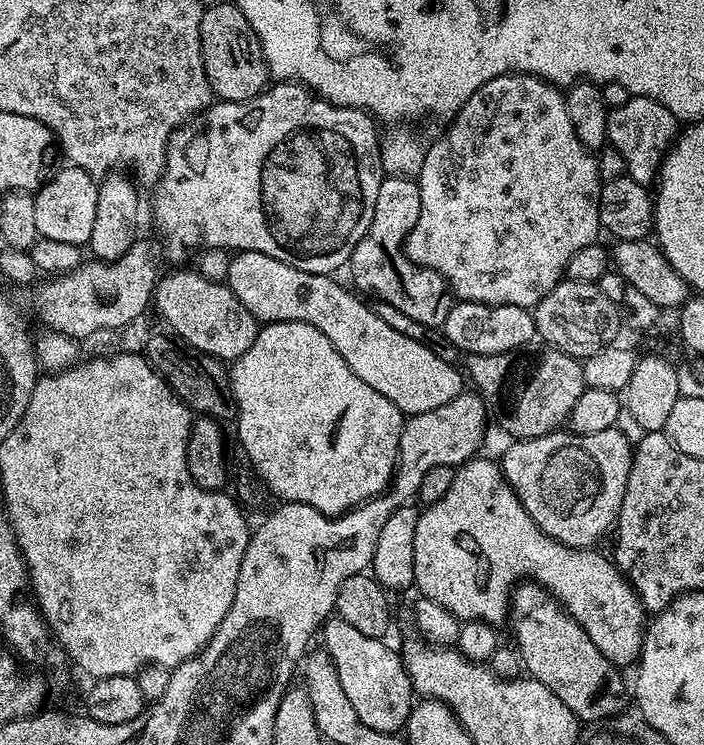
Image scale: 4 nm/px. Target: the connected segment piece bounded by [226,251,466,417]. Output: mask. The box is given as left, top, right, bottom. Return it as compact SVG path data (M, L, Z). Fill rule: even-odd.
M237 251L229 262L226 283L258 322L306 322L314 326L314 330L322 330L322 334L330 338L330 346L346 358L346 366L350 366L366 386L374 386L378 394L390 398L405 417L446 406L446 402L465 391L466 380L457 365L442 362L442 358L438 358L434 350L426 350L422 342L414 342L414 338L390 330L390 326L378 318L375 307L368 305L367 308L355 291L347 292L332 279L336 278L323 272L303 272L286 266L266 254Z

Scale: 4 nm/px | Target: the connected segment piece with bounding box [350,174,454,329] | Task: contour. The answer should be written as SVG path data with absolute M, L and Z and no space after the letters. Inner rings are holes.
M385 175L378 186L378 198L374 198L374 218L370 222L366 234L362 234L358 246L354 246L350 269L352 268L352 280L357 284L355 287L361 293L369 292L376 300L390 302L390 306L402 310L402 314L406 314L406 318L414 318L414 322L422 322L422 326L439 329L446 322L446 314L452 309L454 303L448 283L434 270L422 268L408 259L404 249L414 222L418 222L419 209L419 183L406 176Z

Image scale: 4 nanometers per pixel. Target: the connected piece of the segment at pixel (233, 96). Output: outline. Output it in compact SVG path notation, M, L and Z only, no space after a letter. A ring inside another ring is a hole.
M225 2L222 6L207 6L202 14L200 27L202 42L202 66L212 87L213 97L230 102L242 102L265 91L270 77L262 46L246 22L246 14L235 3Z

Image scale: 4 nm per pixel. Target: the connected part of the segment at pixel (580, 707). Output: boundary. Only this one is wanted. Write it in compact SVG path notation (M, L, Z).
M535 582L517 583L510 601L510 624L511 620L523 671L554 690L577 718L599 722L625 711L621 669L605 658L602 650L590 642L590 634L543 586Z

